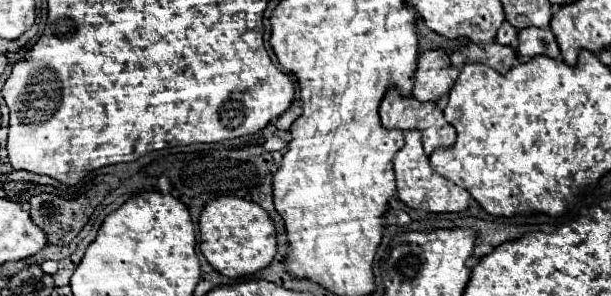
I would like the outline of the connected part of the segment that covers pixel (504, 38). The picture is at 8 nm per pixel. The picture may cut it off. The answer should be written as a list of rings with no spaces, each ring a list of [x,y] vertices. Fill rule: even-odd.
[[[505,21],[505,23],[501,25],[501,29],[497,31],[495,41],[501,43],[501,45],[509,45],[509,47],[513,45],[513,47],[515,47],[515,43],[517,43],[517,29]]]

